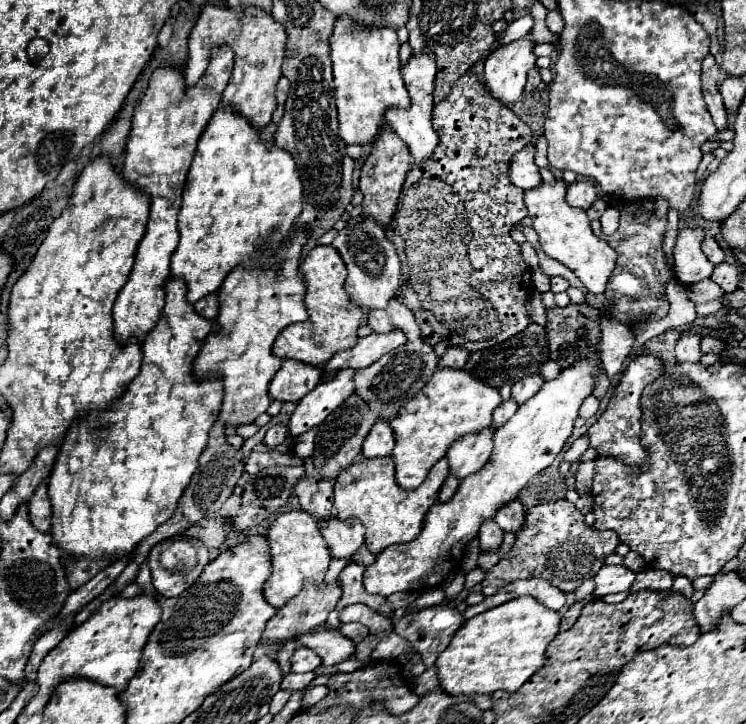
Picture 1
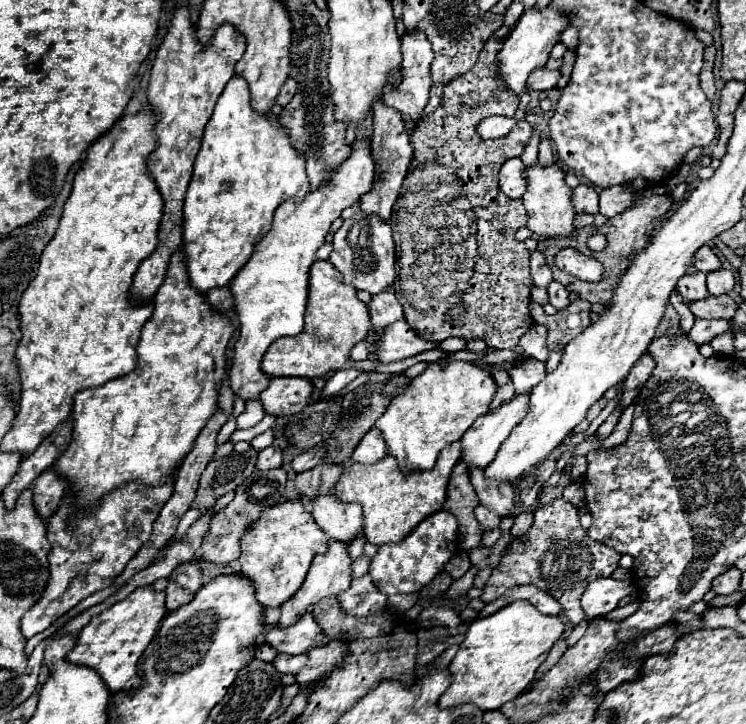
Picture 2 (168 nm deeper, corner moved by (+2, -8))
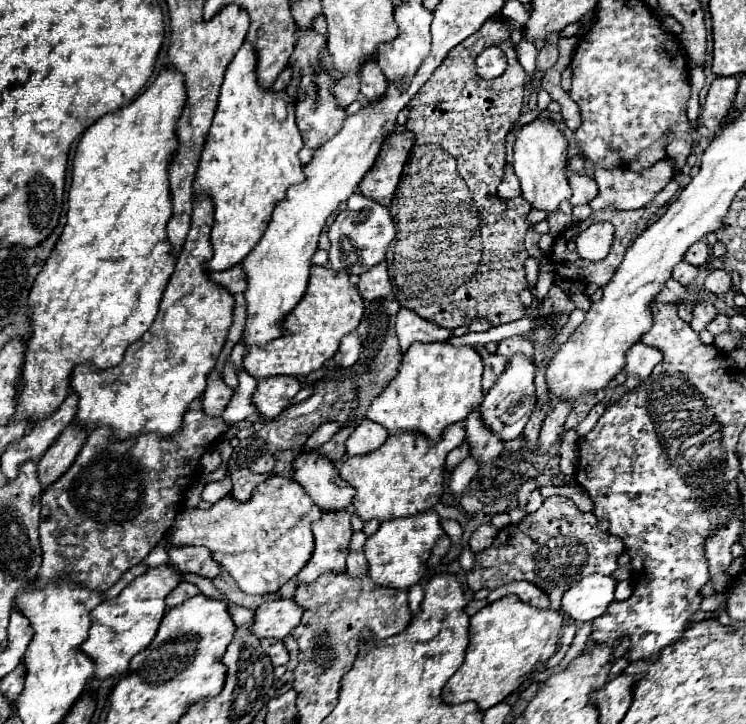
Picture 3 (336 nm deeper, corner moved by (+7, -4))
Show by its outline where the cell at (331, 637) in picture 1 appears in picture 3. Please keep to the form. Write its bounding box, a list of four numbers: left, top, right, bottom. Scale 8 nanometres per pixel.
[253,598,301,640]

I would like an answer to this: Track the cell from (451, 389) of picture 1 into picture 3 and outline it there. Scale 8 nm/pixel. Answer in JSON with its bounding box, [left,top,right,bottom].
[367,342,485,442]

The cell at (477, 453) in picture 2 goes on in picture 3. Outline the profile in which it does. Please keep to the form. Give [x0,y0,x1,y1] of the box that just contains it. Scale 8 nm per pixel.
[479,356,537,442]

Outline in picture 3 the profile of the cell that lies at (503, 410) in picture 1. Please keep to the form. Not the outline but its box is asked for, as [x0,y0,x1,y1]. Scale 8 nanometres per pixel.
[475,346,507,392]

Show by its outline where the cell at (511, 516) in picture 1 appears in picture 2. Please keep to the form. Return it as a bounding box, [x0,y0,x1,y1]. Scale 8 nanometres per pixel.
[470,468,514,516]

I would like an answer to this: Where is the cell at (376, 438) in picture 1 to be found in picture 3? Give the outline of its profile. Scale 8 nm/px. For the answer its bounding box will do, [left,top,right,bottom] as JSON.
[347,422,389,456]

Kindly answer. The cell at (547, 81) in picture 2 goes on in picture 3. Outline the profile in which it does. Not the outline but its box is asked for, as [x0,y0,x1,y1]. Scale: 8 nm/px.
[537,44,557,72]

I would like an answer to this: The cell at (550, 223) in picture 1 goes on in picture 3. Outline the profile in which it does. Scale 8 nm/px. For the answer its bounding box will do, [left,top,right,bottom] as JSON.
[515,120,571,214]

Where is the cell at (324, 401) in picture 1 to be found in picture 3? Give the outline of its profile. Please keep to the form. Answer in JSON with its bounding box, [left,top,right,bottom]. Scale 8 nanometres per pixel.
[335,332,361,368]

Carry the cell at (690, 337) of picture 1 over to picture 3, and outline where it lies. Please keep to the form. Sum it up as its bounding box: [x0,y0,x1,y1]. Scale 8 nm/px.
[691,300,717,332]

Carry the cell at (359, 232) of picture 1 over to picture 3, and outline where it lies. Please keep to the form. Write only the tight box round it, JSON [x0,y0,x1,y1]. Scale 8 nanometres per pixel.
[327,192,395,276]

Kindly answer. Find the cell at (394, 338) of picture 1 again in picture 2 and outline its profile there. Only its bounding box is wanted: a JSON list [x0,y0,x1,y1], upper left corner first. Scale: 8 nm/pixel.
[378,318,438,364]

